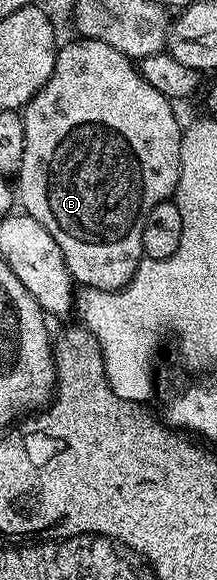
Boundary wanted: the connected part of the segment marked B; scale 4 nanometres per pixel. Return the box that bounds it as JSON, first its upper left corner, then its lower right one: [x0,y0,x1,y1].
[18,38,182,291]

